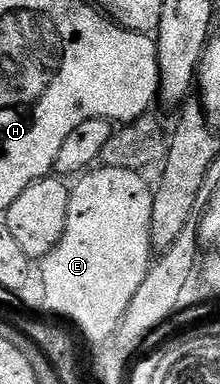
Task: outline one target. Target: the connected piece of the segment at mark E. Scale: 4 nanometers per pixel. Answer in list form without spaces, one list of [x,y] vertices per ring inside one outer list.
[[[95,167],[90,171],[84,172],[78,178],[76,185],[70,186],[71,198],[69,199],[69,219],[65,219],[65,235],[61,235],[61,239],[57,243],[57,247],[53,247],[53,251],[49,251],[47,257],[42,258],[41,265],[43,270],[38,270],[37,277],[43,280],[43,301],[56,313],[64,322],[72,321],[85,336],[91,341],[110,342],[115,336],[119,324],[123,322],[125,311],[129,307],[129,303],[133,303],[133,295],[137,295],[141,283],[145,283],[145,275],[151,269],[153,260],[153,250],[151,247],[151,224],[153,223],[153,192],[152,182],[147,182],[144,174],[140,171],[125,171],[117,167]]]

